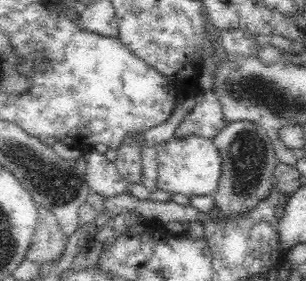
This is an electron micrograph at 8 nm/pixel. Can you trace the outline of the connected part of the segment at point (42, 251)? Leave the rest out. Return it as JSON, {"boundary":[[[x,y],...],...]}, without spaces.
{"boundary":[[[41,206],[38,209],[38,225],[26,259],[38,264],[55,261],[62,256],[66,241],[57,217],[51,210]]]}

